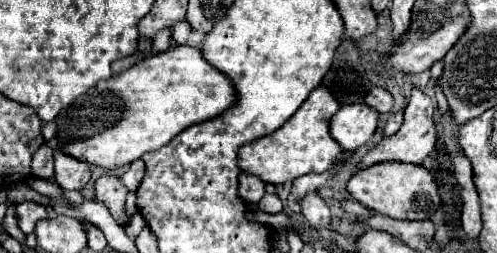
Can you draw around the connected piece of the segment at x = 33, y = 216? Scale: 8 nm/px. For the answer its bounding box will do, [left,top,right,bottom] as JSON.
[16,201,46,235]

